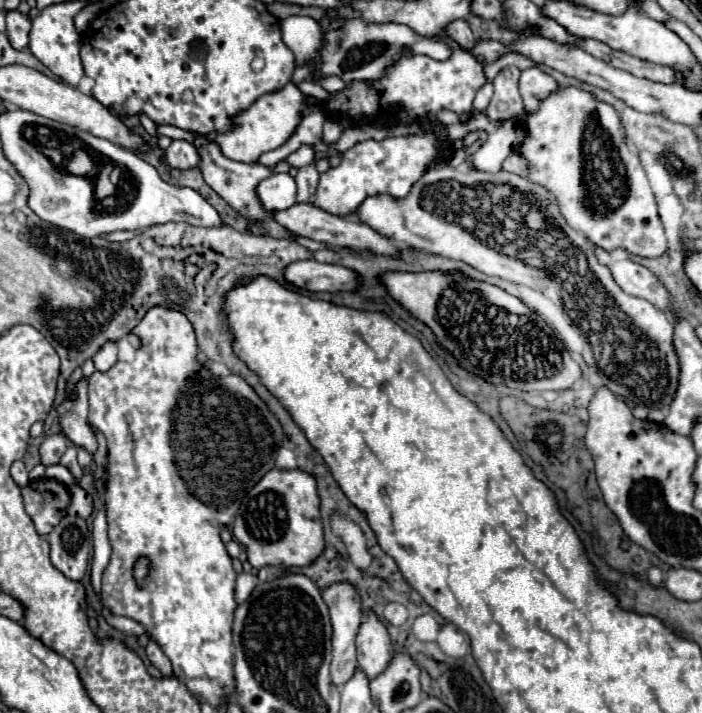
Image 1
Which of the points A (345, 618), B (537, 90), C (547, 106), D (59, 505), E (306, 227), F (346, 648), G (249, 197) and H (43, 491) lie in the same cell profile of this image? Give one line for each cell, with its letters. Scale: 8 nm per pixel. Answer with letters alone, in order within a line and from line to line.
A F
B
C
D H
E
G

